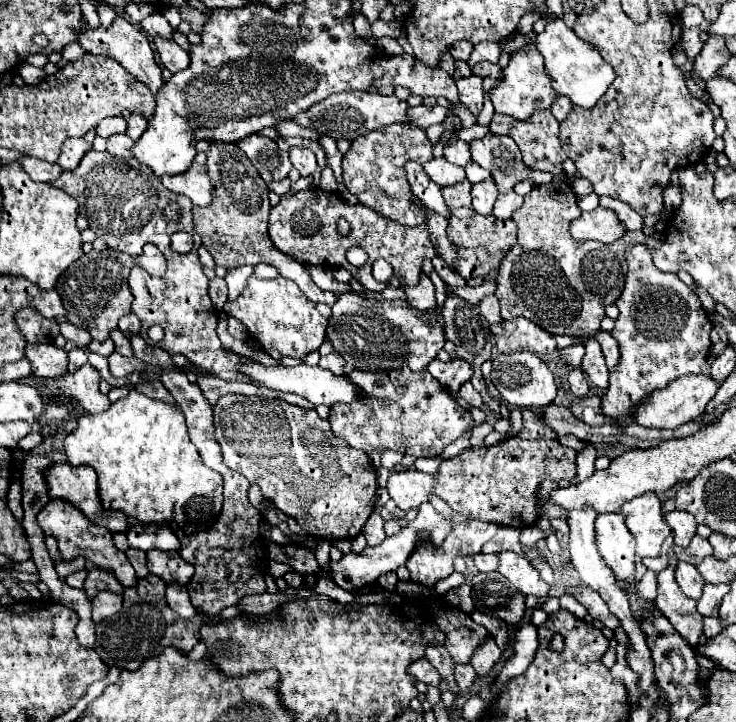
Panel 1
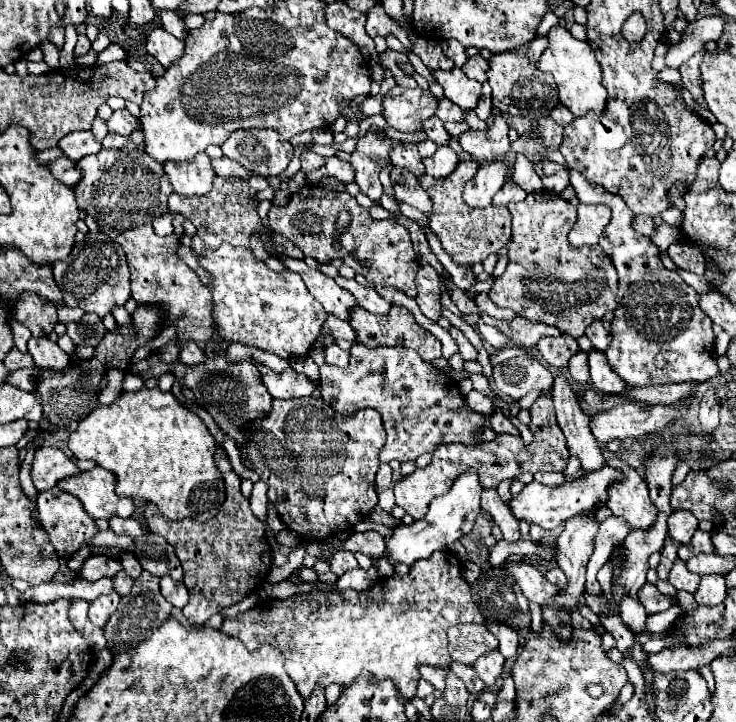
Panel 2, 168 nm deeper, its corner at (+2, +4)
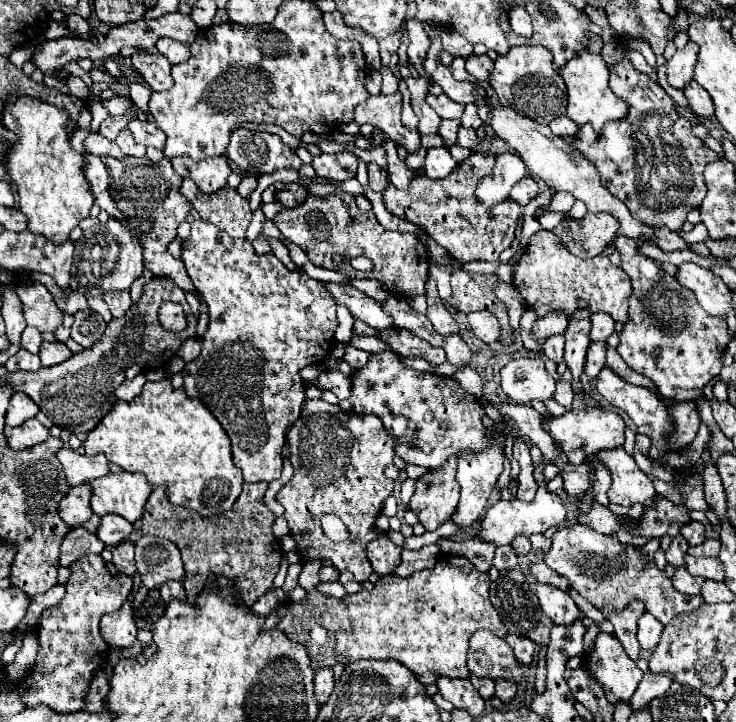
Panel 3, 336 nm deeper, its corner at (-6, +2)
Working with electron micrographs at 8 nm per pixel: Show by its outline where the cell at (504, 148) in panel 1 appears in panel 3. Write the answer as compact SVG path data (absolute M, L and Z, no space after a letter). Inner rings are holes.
M460 127L456 145L468 147L468 149L476 149L478 147L478 135L476 135L476 131L474 129L466 129L466 127Z

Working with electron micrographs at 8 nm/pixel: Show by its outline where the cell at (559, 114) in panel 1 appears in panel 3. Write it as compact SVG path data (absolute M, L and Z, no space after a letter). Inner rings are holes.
M560 115L560 117L552 119L550 129L552 129L552 133L556 133L560 137L570 137L570 135L576 135L578 133L578 125L572 123L566 115Z

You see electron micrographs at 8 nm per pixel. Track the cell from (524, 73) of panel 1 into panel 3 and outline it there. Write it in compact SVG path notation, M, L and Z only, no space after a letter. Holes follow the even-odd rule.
M542 45L532 47L512 47L506 55L496 59L496 67L490 73L490 85L496 91L500 103L508 103L536 119L536 123L550 123L554 117L566 113L566 85L560 75L560 69L552 63L552 53Z

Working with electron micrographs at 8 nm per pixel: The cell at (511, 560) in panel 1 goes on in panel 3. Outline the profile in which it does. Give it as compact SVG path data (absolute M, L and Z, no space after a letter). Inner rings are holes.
M530 583L530 591L538 597L542 611L556 623L556 625L574 625L580 619L580 609L576 603L558 587L544 585L544 583Z

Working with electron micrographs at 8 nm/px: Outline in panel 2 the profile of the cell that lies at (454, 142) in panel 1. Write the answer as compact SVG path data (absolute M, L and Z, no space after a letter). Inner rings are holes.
M432 117L432 119L424 121L424 129L422 131L426 131L428 139L432 139L438 147L448 145L452 141L452 137L448 135L448 131L444 129L444 123L438 117Z

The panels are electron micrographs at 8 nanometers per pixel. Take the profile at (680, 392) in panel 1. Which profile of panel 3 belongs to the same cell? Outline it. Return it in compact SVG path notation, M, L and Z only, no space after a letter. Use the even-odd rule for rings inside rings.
M572 409L562 417L542 417L542 427L556 443L562 445L564 453L572 463L582 463L584 455L594 455L600 449L612 449L620 447L624 443L624 419L616 411L602 411L602 409L588 409L578 411Z

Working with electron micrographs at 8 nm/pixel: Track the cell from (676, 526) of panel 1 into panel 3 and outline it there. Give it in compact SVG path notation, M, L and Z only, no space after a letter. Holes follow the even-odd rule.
M700 521L686 523L680 533L684 535L684 539L688 541L690 547L700 545L700 543L704 543L704 539L706 539L706 527L704 527L704 523L700 523Z

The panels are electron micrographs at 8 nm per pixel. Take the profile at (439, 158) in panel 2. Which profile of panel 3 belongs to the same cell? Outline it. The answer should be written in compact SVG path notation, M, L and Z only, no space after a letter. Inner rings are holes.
M432 147L426 153L424 161L424 173L430 179L444 179L450 175L450 171L456 167L456 161L452 159L450 151L446 147Z

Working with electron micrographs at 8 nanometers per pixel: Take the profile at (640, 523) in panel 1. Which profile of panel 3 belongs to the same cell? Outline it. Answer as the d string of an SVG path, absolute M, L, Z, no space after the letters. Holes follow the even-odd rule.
M616 447L610 451L598 451L596 459L610 471L612 485L608 491L610 503L620 503L630 507L634 503L642 503L648 507L656 499L656 489L652 479L640 471L634 457L624 451L624 447Z

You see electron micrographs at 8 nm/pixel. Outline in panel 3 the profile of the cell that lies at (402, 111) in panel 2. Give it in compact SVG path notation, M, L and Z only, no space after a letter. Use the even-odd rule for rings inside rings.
M428 95L428 103L442 119L460 119L466 107L464 103L452 103L452 99L448 99L446 95Z

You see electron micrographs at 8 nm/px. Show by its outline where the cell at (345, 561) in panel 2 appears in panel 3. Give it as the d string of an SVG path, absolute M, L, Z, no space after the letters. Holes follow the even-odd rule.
M312 399L303 404L300 419L288 429L290 461L294 465L294 477L280 489L276 501L286 509L284 517L290 527L290 535L296 541L302 559L329 559L338 571L347 570L356 581L364 583L372 574L372 567L366 555L366 541L356 541L355 550L333 548L320 527L324 513L334 513L344 523L352 515L364 515L364 507L372 503L372 491L376 483L394 483L384 477L384 469L394 459L394 439L384 431L384 425L376 415L348 415L340 405L332 405L322 399ZM322 414L322 415L315 415ZM348 515L348 519L344 519ZM335 549L335 550L334 550ZM340 554L339 556L336 556Z

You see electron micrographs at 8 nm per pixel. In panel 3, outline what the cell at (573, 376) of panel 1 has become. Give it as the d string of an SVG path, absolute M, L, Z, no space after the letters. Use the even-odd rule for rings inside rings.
M592 343L588 347L588 355L586 355L586 369L584 373L588 377L598 377L598 373L604 369L606 365L606 343Z

